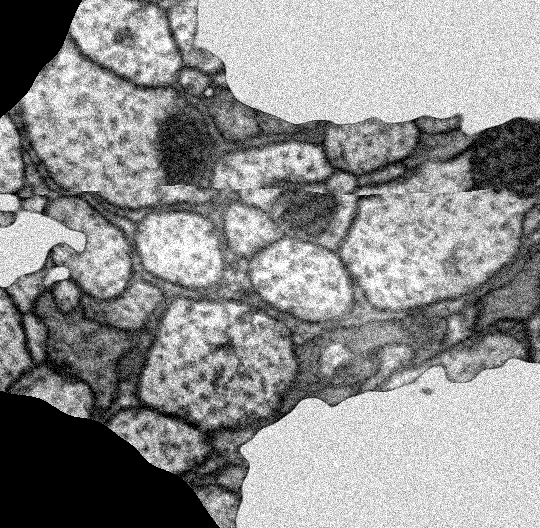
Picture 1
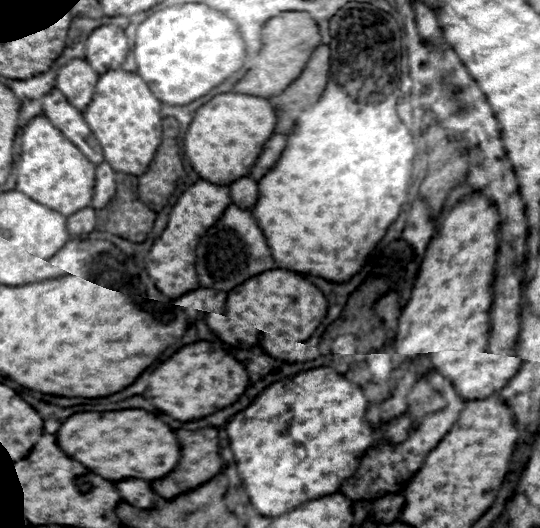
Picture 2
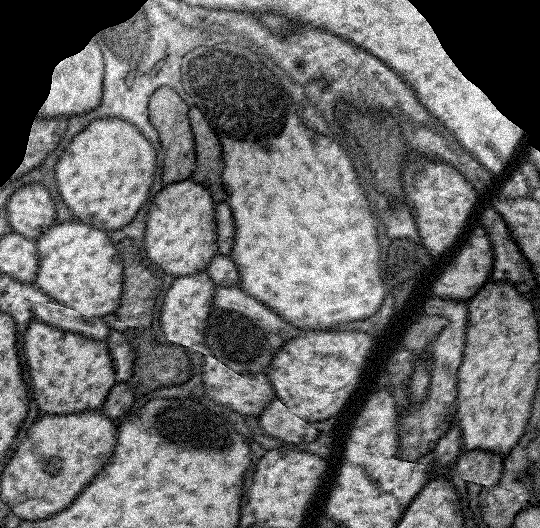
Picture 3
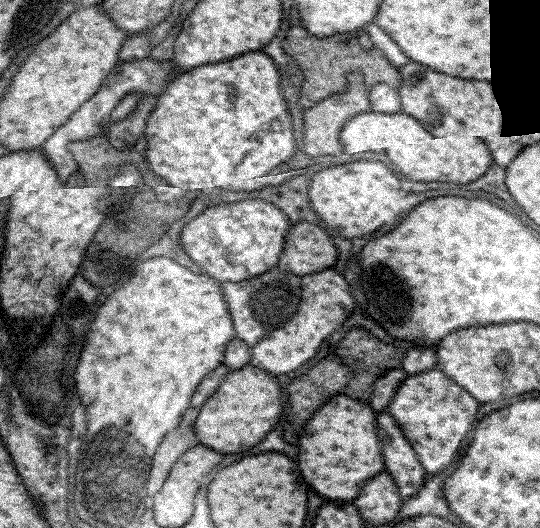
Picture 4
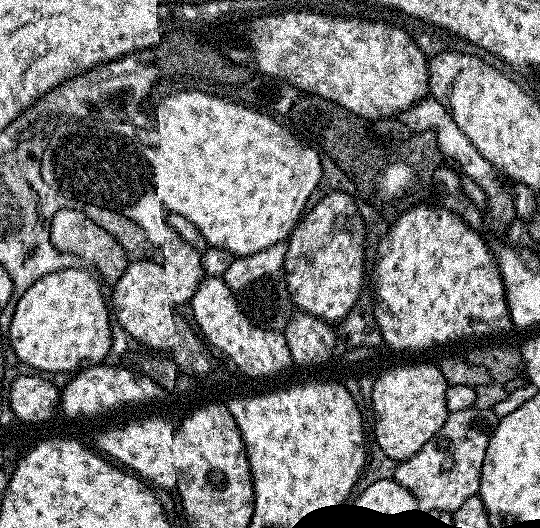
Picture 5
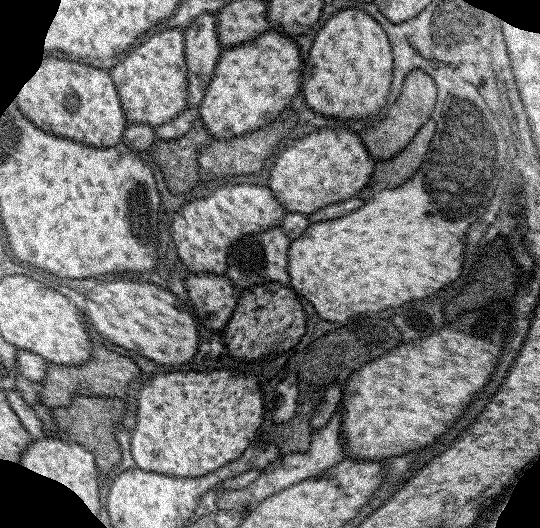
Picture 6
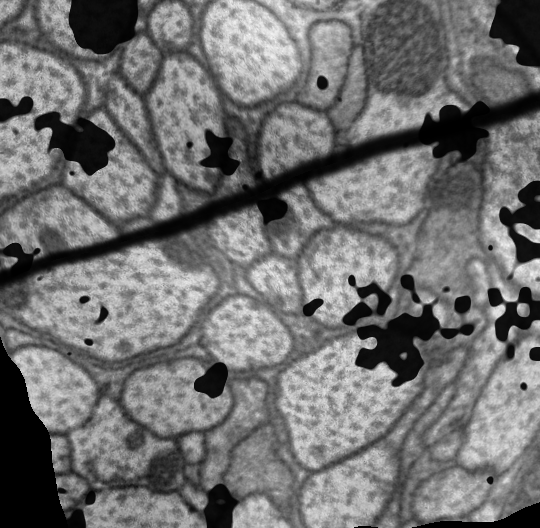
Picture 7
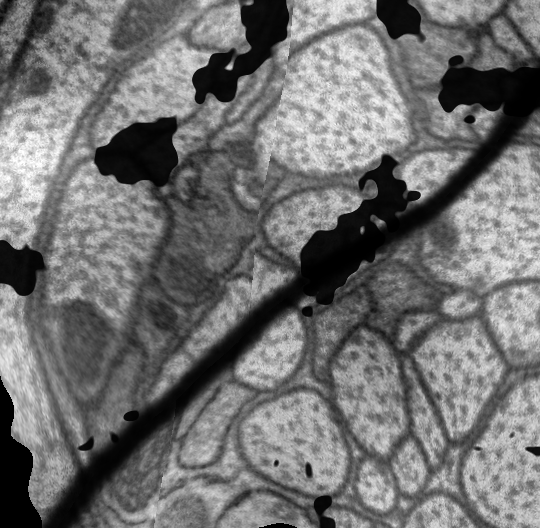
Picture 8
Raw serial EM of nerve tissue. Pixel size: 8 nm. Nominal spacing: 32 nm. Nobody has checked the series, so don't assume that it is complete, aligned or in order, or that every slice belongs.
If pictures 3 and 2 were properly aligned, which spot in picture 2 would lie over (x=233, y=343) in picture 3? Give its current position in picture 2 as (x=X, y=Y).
(x=218, y=259)

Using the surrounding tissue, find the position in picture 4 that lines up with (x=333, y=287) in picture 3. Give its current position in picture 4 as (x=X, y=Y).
(x=172, y=297)

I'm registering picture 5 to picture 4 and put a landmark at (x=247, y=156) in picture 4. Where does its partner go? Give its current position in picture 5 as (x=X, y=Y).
(x=406, y=328)

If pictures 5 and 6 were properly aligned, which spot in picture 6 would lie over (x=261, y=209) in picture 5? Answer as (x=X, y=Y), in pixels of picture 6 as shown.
(x=320, y=268)

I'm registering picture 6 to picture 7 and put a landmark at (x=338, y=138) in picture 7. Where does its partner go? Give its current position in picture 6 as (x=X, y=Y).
(x=364, y=192)

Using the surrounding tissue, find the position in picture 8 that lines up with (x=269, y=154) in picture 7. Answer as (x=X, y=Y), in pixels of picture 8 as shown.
(x=294, y=351)

